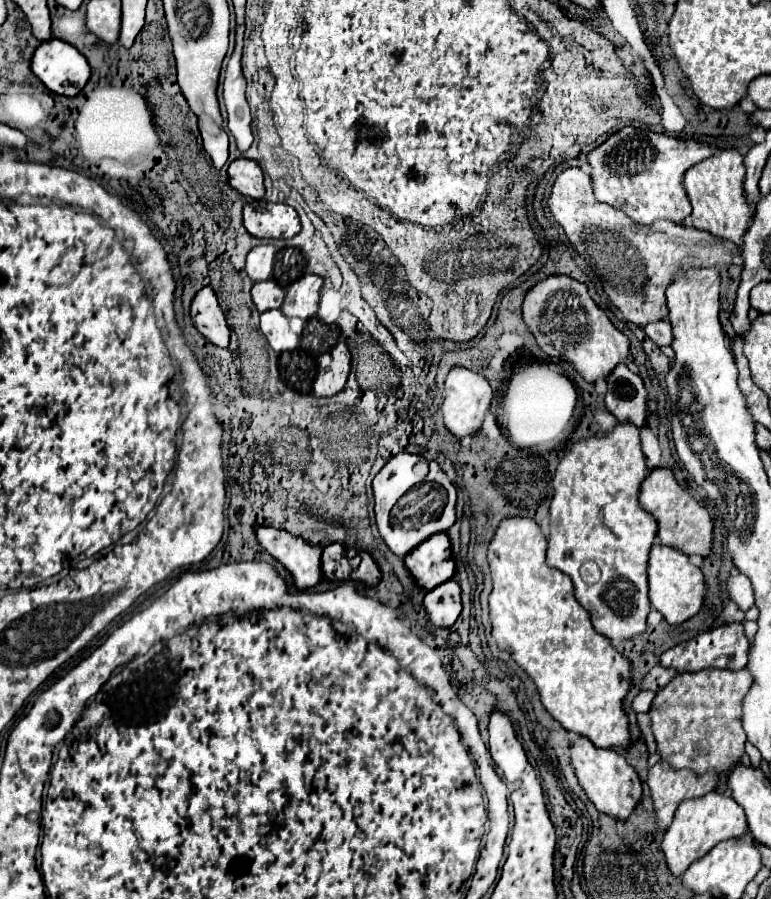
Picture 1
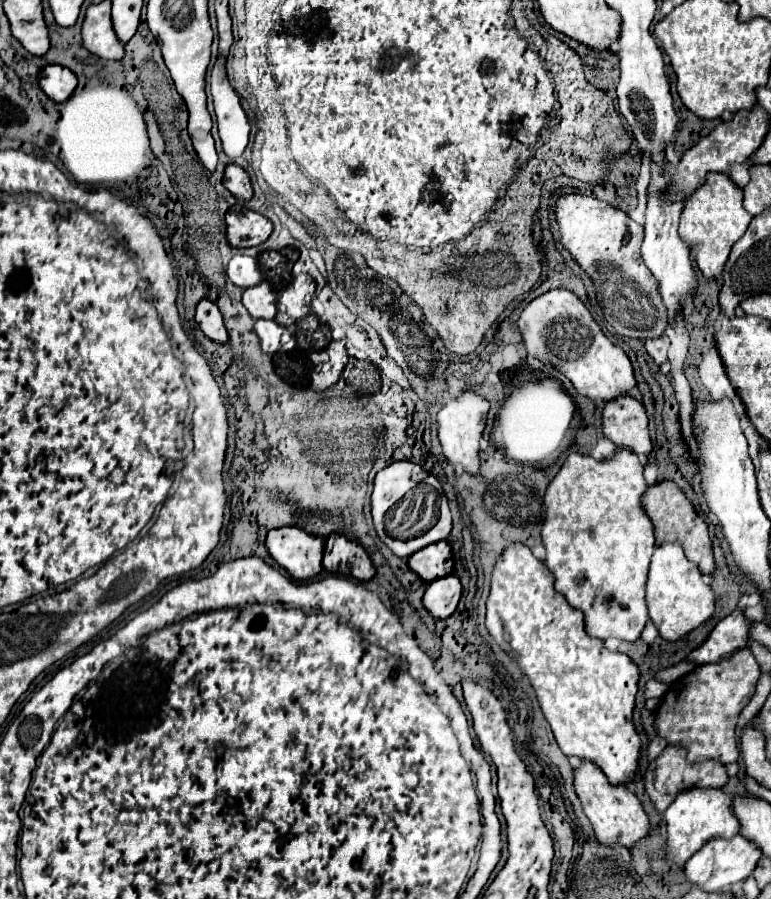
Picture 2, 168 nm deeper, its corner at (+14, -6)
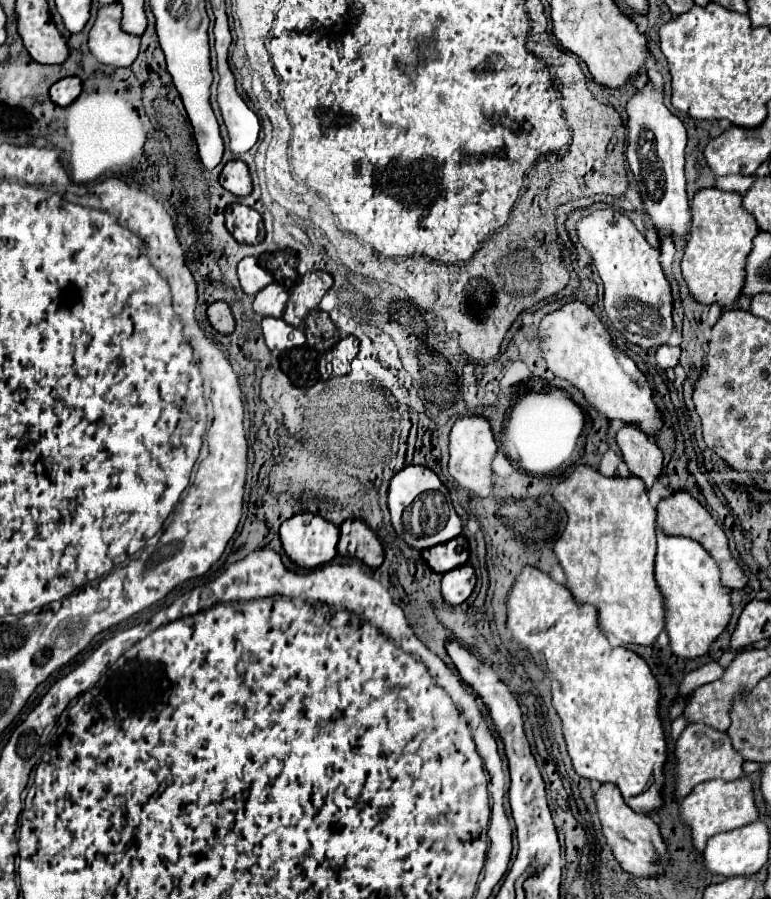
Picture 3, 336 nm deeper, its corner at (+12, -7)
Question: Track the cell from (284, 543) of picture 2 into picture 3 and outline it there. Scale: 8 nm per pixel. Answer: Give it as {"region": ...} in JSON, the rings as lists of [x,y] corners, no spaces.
{"region":[[[298,513],[280,527],[284,553],[302,569],[316,569],[330,563],[336,555],[338,535],[336,525],[312,513]]]}

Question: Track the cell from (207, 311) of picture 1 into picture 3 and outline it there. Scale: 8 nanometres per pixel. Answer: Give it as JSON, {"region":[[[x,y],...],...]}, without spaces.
{"region":[[[216,301],[208,307],[208,321],[218,333],[232,335],[232,331],[234,331],[234,317],[224,301]]]}

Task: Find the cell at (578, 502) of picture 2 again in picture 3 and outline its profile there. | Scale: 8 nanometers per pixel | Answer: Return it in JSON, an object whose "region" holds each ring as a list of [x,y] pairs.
{"region":[[[576,465],[574,473],[560,481],[554,499],[566,511],[568,523],[554,545],[554,553],[564,569],[568,589],[578,605],[592,605],[598,611],[598,627],[606,635],[616,635],[622,643],[650,645],[664,629],[662,595],[654,581],[656,555],[656,509],[650,505],[646,485],[640,477],[606,477],[594,467]]]}

